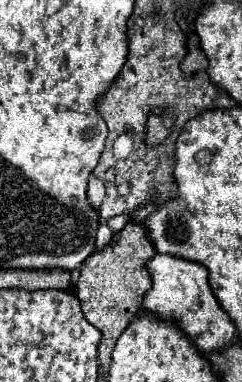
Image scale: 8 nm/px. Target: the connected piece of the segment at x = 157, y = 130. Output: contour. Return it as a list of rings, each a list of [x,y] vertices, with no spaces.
[[[154,113],[148,115],[148,121],[146,121],[146,133],[144,133],[144,139],[146,139],[146,145],[148,147],[154,147],[154,145],[160,145],[166,137],[170,137],[170,129],[166,129],[162,125],[162,119]]]

